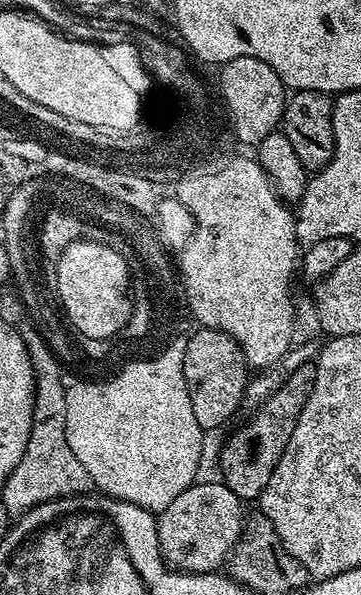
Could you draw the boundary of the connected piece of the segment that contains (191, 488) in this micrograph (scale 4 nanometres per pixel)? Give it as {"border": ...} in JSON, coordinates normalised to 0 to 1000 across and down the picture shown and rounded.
{"border":[[[601,805],[562,808],[521,815],[496,832],[485,832],[479,844],[463,845],[463,852],[432,864],[446,934],[457,938],[468,955],[504,963],[604,961],[632,945],[634,931],[645,928],[668,897],[668,887],[679,884],[684,855],[668,837],[651,832],[651,825],[640,825]]]}

